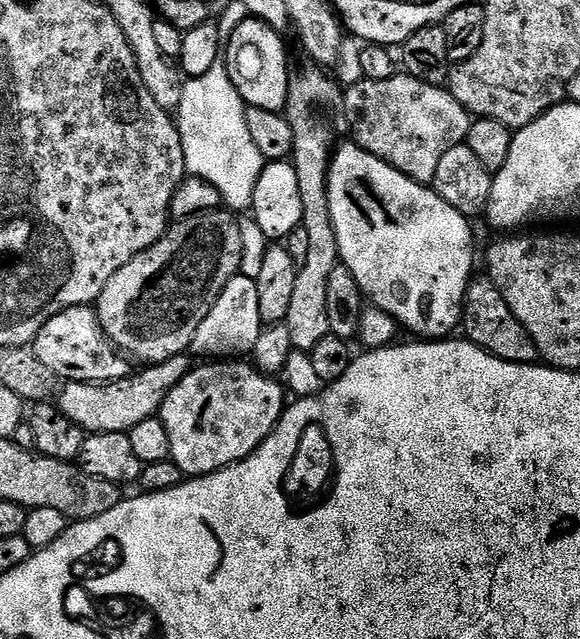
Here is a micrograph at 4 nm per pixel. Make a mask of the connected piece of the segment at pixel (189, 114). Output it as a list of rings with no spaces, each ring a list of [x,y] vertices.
[[[217,62],[206,74],[189,79],[185,90],[186,96],[176,120],[187,158],[187,173],[206,178],[217,186],[229,209],[249,211],[266,161],[250,134],[248,105],[240,94],[231,67]]]

